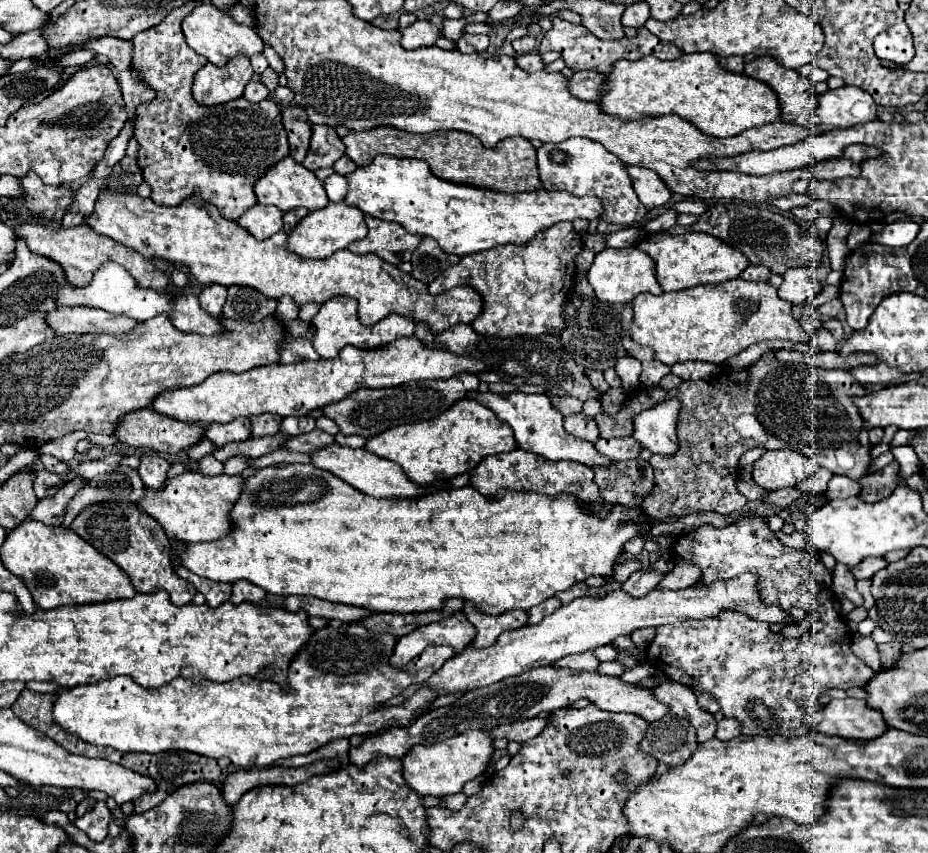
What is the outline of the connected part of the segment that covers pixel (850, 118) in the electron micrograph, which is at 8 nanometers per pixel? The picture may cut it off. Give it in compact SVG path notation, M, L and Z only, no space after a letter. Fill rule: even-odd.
M841 86L819 96L817 116L827 128L849 128L859 122L877 120L877 104L865 90Z

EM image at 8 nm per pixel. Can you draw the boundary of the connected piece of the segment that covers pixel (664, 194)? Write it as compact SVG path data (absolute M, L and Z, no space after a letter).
M625 166L629 178L631 178L631 186L637 192L641 204L651 210L657 206L663 206L665 202L669 202L671 192L669 188L661 182L661 178L657 178L657 174L649 168L639 168L639 166Z

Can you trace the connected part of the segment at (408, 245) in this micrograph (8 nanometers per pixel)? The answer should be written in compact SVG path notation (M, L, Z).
M365 216L365 222L369 226L369 234L359 242L349 244L353 254L377 254L395 266L409 262L415 246L421 242L419 234L411 234L395 222L377 220L373 216Z

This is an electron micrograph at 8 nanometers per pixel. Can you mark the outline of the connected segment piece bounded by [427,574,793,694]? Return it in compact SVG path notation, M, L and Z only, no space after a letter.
M741 574L737 578L731 580L717 580L709 586L689 586L685 590L651 590L649 594L641 596L641 598L633 598L629 594L625 594L623 590L615 590L605 594L603 598L577 598L571 604L565 604L561 608L557 608L551 616L545 616L543 622L539 622L537 626L523 626L521 630L509 630L505 634L501 634L501 638L485 648L485 650L477 650L473 646L467 646L463 652L459 652L457 656L449 658L443 668L439 668L437 672L433 672L427 680L427 686L431 686L437 694L449 694L449 692L467 692L467 690L475 690L475 688L483 688L489 686L493 682L499 682L501 678L509 678L509 676L517 676L525 670L537 668L537 666L547 666L557 662L563 656L569 654L579 654L579 652L587 652L587 650L595 650L599 646L611 644L617 636L631 636L633 630L639 628L657 628L657 626L665 626L665 624L673 624L675 620L703 620L703 618L713 618L723 610L735 610L735 612L743 612L753 620L759 622L767 622L767 624L793 624L793 618L789 616L789 612L785 612L781 606L771 606L765 604L761 600L759 588L757 588L759 578L755 578L753 574Z

